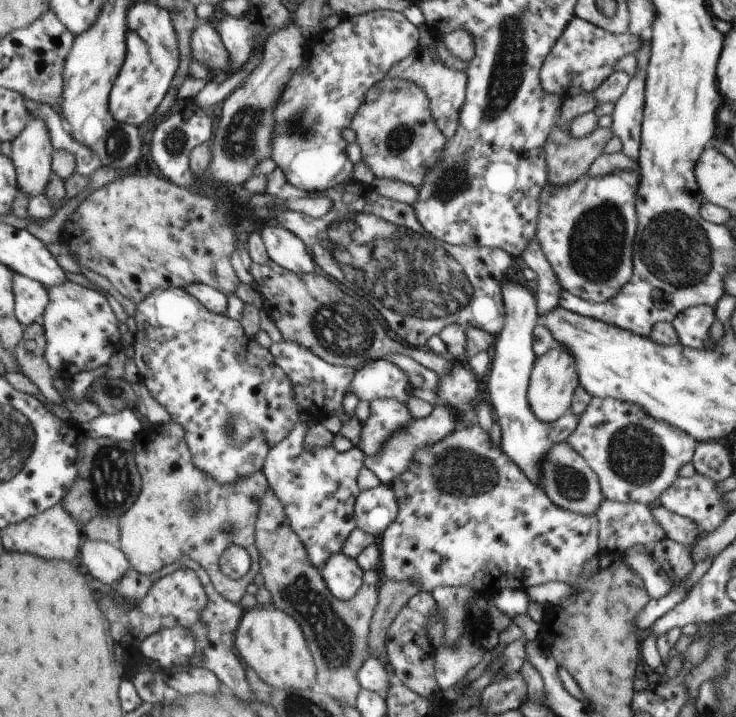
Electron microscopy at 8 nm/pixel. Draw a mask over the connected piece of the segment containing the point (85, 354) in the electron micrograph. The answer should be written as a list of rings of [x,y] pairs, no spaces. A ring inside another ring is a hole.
[[[66,280],[64,284],[52,286],[49,291],[50,302],[40,323],[44,327],[46,339],[44,360],[52,373],[69,382],[80,372],[112,364],[112,356],[120,356],[120,352],[124,352],[124,332],[120,332],[120,316],[116,316],[116,308],[112,308],[112,300],[108,300],[104,292],[85,288],[76,284],[76,280]]]

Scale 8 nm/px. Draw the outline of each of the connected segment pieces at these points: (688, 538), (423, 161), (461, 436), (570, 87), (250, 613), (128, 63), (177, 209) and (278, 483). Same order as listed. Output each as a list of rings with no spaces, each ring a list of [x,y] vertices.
[[[652,506],[650,509],[656,524],[665,532],[665,536],[684,546],[690,546],[698,539],[696,524],[684,516],[668,512],[664,506]]]
[[[388,78],[374,84],[352,116],[349,128],[356,134],[355,142],[364,152],[364,164],[372,168],[375,178],[400,180],[420,188],[428,168],[436,166],[442,156],[446,137],[436,126],[430,102],[417,84],[399,78]]]
[[[477,422],[470,424],[470,426],[456,428],[450,434],[444,436],[442,440],[416,450],[414,460],[410,462],[410,468],[404,468],[402,473],[392,480],[390,487],[396,495],[398,510],[396,520],[393,520],[392,524],[389,524],[388,528],[378,537],[380,566],[388,580],[416,584],[416,586],[420,586],[421,591],[432,592],[439,586],[470,586],[470,588],[474,588],[476,598],[488,599],[494,598],[504,588],[527,591],[528,588],[534,588],[547,582],[569,583],[572,580],[578,580],[582,576],[582,572],[586,570],[584,564],[588,564],[588,560],[592,560],[600,554],[599,528],[596,515],[584,516],[553,504],[541,488],[534,486],[530,479],[524,476],[524,472],[505,454],[501,446],[492,444],[490,431],[484,430]]]
[[[574,15],[540,68],[540,84],[544,92],[563,99],[582,92],[593,93],[614,72],[620,58],[640,52],[640,42],[640,34],[630,34],[628,31],[612,34]]]
[[[256,606],[253,609],[247,609],[240,619],[240,624],[236,629],[235,652],[246,667],[253,668],[256,674],[269,684],[274,691],[284,691],[287,689],[312,689],[316,684],[316,665],[308,646],[308,639],[305,638],[300,624],[287,615],[280,608],[270,606]]]
[[[154,2],[132,4],[126,14],[126,56],[108,94],[108,112],[114,120],[142,125],[164,100],[180,64],[178,37],[170,13]]]
[[[124,173],[124,178],[118,177],[114,182],[108,183],[105,186],[94,190],[80,206],[78,206],[75,213],[66,220],[64,224],[64,230],[61,234],[61,239],[66,241],[65,253],[71,254],[77,264],[86,266],[88,270],[92,272],[98,272],[100,276],[104,276],[112,286],[122,296],[128,298],[134,304],[140,304],[147,298],[151,292],[158,291],[159,289],[166,290],[167,288],[183,288],[186,289],[188,284],[192,283],[204,283],[216,290],[229,296],[234,294],[237,285],[240,283],[236,271],[232,268],[232,253],[236,252],[237,239],[236,239],[236,224],[232,223],[233,217],[224,216],[224,212],[220,212],[220,204],[216,204],[216,200],[212,200],[212,196],[200,196],[200,194],[194,194],[189,188],[180,188],[179,185],[172,184],[167,178],[160,178],[160,176],[154,176],[154,174],[146,174],[146,176],[136,176],[133,174],[127,175]]]
[[[299,420],[292,432],[268,451],[261,471],[284,507],[288,522],[306,548],[310,562],[321,571],[332,554],[342,552],[344,542],[357,527],[355,502],[362,491],[357,478],[365,466],[365,454],[359,447],[338,452],[333,444],[324,450],[307,451],[303,442],[310,421]]]

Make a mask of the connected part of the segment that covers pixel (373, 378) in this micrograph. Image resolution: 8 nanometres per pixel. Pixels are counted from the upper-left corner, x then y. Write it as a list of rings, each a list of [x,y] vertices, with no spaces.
[[[390,359],[367,362],[355,371],[347,392],[369,404],[379,398],[400,400],[403,403],[412,398],[406,374]]]

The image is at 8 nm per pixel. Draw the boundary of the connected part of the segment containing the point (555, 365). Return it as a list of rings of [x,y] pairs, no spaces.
[[[555,343],[552,350],[548,350],[544,356],[537,357],[531,372],[527,397],[532,414],[540,422],[546,424],[556,422],[570,410],[571,400],[578,385],[576,362],[574,362],[572,354],[562,344]]]

